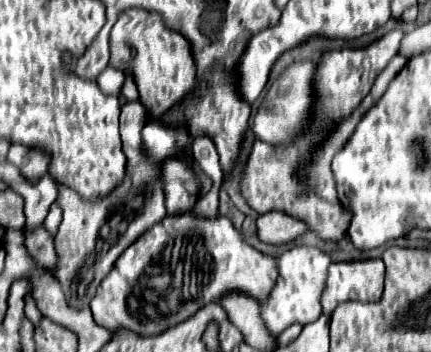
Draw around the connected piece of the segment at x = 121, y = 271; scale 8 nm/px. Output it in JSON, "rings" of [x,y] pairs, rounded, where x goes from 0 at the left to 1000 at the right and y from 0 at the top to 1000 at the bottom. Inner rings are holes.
{"rings":[[[439,602],[406,608],[383,614],[281,722],[281,739],[267,744],[262,767],[230,807],[230,824],[211,852],[211,881],[220,915],[248,938],[285,926],[327,955],[360,955],[425,915],[466,869],[499,858],[513,835],[531,824],[564,824],[587,847],[610,847],[624,835],[638,790],[643,733],[615,727],[568,693],[531,619],[508,614],[499,625],[471,625],[448,619]],[[387,699],[425,699],[420,795],[411,784],[415,756],[401,761],[397,733],[392,761],[383,756]]]}

